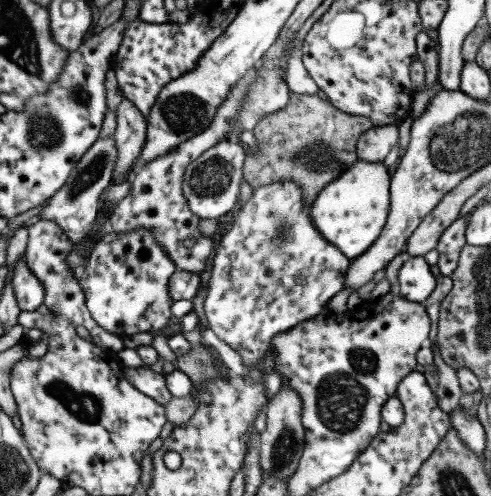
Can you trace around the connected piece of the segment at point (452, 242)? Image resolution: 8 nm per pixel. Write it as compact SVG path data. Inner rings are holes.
M468 215L458 217L444 230L436 246L439 252L436 272L450 276L459 262L460 251L466 246L465 232L468 226Z

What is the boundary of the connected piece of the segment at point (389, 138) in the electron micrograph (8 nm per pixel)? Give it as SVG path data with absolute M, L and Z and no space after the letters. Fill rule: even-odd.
M398 125L373 126L360 135L356 154L364 162L383 162L398 142Z

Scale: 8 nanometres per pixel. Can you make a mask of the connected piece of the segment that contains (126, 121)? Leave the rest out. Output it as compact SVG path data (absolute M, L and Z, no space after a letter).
M123 99L116 110L117 127L114 142L118 150L118 159L112 169L112 184L122 184L131 179L128 174L132 164L142 154L146 144L146 117L140 112L136 104Z

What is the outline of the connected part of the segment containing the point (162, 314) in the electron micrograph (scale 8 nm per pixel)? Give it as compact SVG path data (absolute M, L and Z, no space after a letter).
M136 227L126 233L106 233L88 255L88 265L79 283L85 294L86 307L96 324L106 332L126 339L142 332L154 334L168 326L173 318L168 280L178 270L152 231Z

